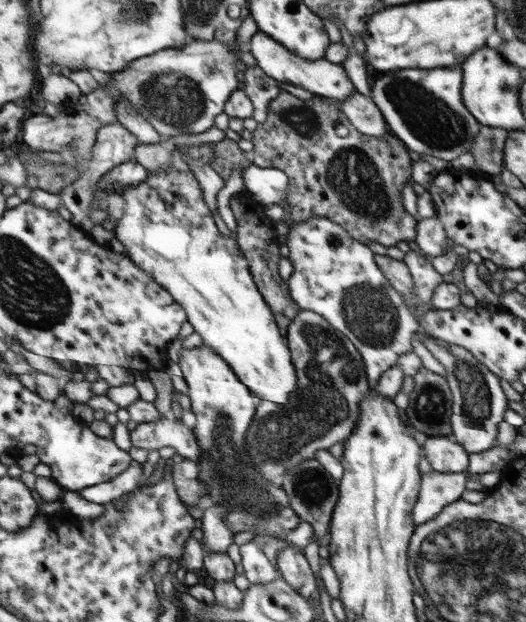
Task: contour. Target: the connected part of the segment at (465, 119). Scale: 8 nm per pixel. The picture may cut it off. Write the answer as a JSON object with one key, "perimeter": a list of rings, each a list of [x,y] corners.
{"perimeter":[[[458,65],[428,71],[388,71],[374,81],[370,98],[384,116],[388,131],[408,150],[450,162],[471,150],[480,129],[463,102],[462,71]]]}

